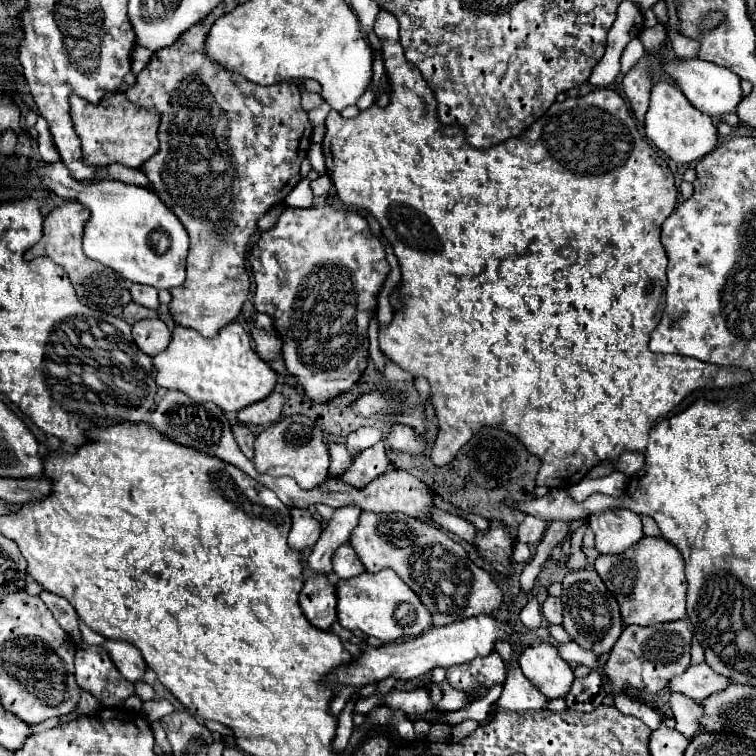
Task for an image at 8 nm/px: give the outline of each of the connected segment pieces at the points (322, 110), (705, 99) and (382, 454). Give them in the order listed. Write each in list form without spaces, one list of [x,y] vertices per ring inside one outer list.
[[[321,103],[317,109],[309,111],[309,121],[313,127],[323,127],[325,125],[325,117],[331,111],[331,107],[327,103]]]
[[[691,59],[691,61],[667,61],[663,69],[675,79],[677,87],[685,93],[685,97],[709,117],[719,119],[727,113],[735,113],[737,105],[743,101],[743,93],[739,85],[741,79],[725,67],[719,67],[719,65],[701,61],[701,59]]]
[[[379,441],[373,447],[361,451],[359,455],[355,455],[351,467],[339,479],[345,481],[345,483],[349,483],[355,489],[363,489],[373,479],[377,479],[379,475],[383,475],[387,471],[399,471],[399,469],[391,463],[391,459],[387,457],[387,451],[385,451],[383,443]]]

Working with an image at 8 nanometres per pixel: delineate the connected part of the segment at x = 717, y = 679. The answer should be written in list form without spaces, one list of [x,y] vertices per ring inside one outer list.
[[[707,663],[691,665],[685,673],[679,677],[673,677],[669,681],[671,691],[687,693],[689,697],[695,697],[697,701],[703,701],[711,697],[713,693],[719,693],[731,685],[731,679],[725,675],[715,673]]]

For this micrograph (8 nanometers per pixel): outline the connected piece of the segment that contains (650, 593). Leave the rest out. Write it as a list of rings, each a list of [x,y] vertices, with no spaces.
[[[663,535],[643,537],[619,555],[599,555],[595,571],[621,605],[625,625],[657,625],[685,617],[685,573],[681,551]]]

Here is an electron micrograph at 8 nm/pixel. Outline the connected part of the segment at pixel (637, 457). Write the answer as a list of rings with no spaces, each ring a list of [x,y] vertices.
[[[625,451],[619,459],[617,459],[617,471],[625,473],[625,475],[635,475],[637,471],[641,471],[641,467],[645,465],[645,455],[643,453],[631,453]]]

